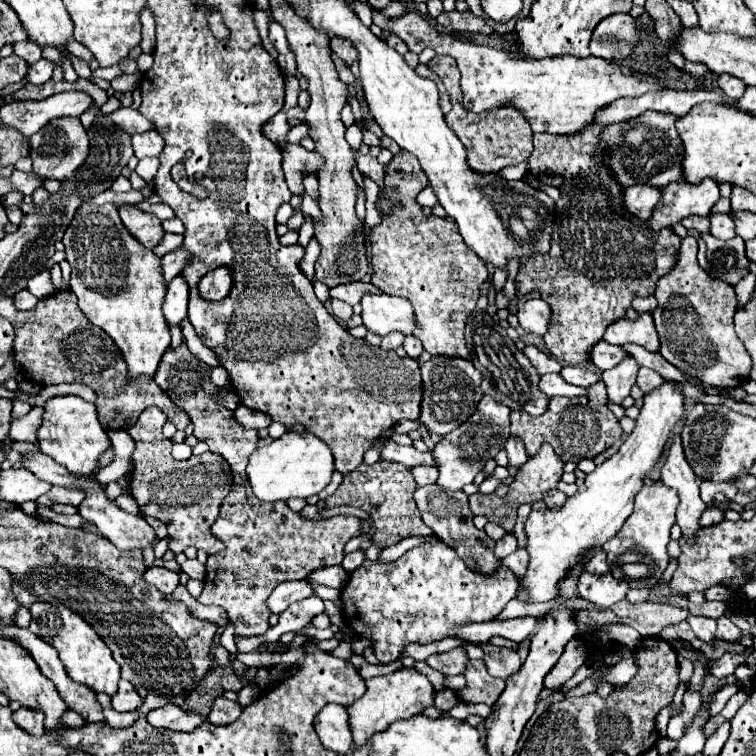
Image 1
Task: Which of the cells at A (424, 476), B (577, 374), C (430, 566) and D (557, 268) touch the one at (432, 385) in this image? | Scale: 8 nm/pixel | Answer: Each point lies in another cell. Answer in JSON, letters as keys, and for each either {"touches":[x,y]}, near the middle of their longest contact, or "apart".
{"A":"apart","B":"apart","C":"apart","D":"apart"}

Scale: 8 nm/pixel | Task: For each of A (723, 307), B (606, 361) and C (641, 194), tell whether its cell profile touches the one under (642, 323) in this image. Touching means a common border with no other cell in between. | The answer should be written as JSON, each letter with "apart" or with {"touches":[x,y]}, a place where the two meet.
{"A":{"touches":[656,332]},"B":{"touches":[613,344]},"C":"apart"}

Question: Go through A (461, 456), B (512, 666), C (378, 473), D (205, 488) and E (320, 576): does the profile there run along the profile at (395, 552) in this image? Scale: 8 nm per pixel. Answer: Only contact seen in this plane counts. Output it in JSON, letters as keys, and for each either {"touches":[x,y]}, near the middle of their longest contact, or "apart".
{"A":"apart","B":"apart","C":{"touches":[405,538]},"D":"apart","E":"apart"}

